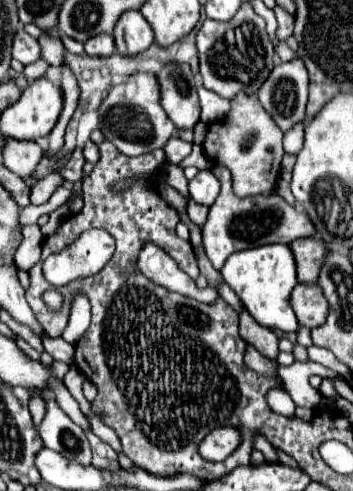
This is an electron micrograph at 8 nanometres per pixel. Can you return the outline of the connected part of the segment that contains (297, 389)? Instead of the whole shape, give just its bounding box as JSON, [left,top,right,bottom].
[278,362,330,408]

